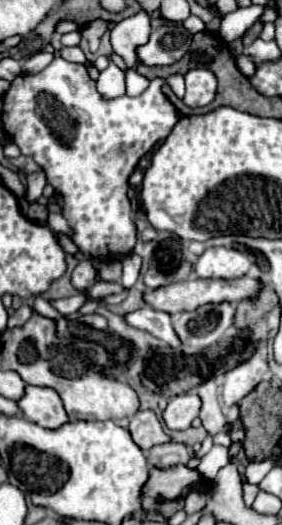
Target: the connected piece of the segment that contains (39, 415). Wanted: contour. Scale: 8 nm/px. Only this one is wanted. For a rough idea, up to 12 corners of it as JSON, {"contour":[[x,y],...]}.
{"contour":[[26,386],[18,400],[24,416],[44,428],[58,428],[66,412],[58,392]]}

